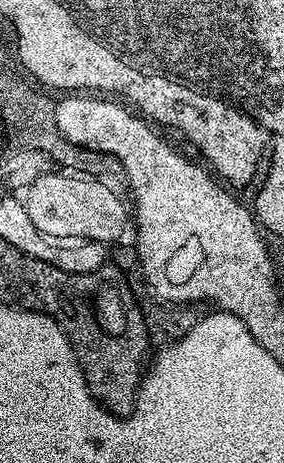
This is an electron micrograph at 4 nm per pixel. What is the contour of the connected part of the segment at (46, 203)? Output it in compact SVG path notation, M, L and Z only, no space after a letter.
M53 171L28 186L23 202L34 227L46 231L46 235L85 237L92 241L92 233L100 233L100 189L105 182L100 179L91 181L88 177L91 176Z

